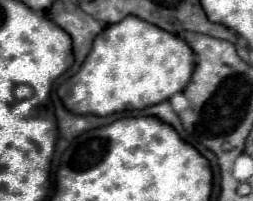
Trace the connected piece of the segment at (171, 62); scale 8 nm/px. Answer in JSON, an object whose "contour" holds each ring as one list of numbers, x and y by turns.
{"contour":[[127,16,117,24,109,24,93,42,93,50,85,58,83,66,75,76,71,76,59,88,59,98,63,104,75,114,95,114,95,116,109,116,115,112,125,110,141,110,151,104,163,102,177,92,183,92,191,72,193,72,193,50,187,46,185,40,179,36,161,30,155,24,149,24,137,16]]}

